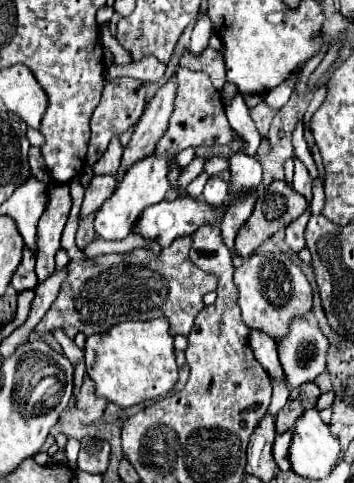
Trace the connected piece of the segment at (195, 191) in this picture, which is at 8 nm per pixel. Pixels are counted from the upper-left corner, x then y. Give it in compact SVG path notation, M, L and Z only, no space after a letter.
M201 172L189 186L187 186L187 194L191 196L191 198L201 198L201 192L203 192L203 186L205 186L205 182L209 180L209 174L205 174L205 172Z

